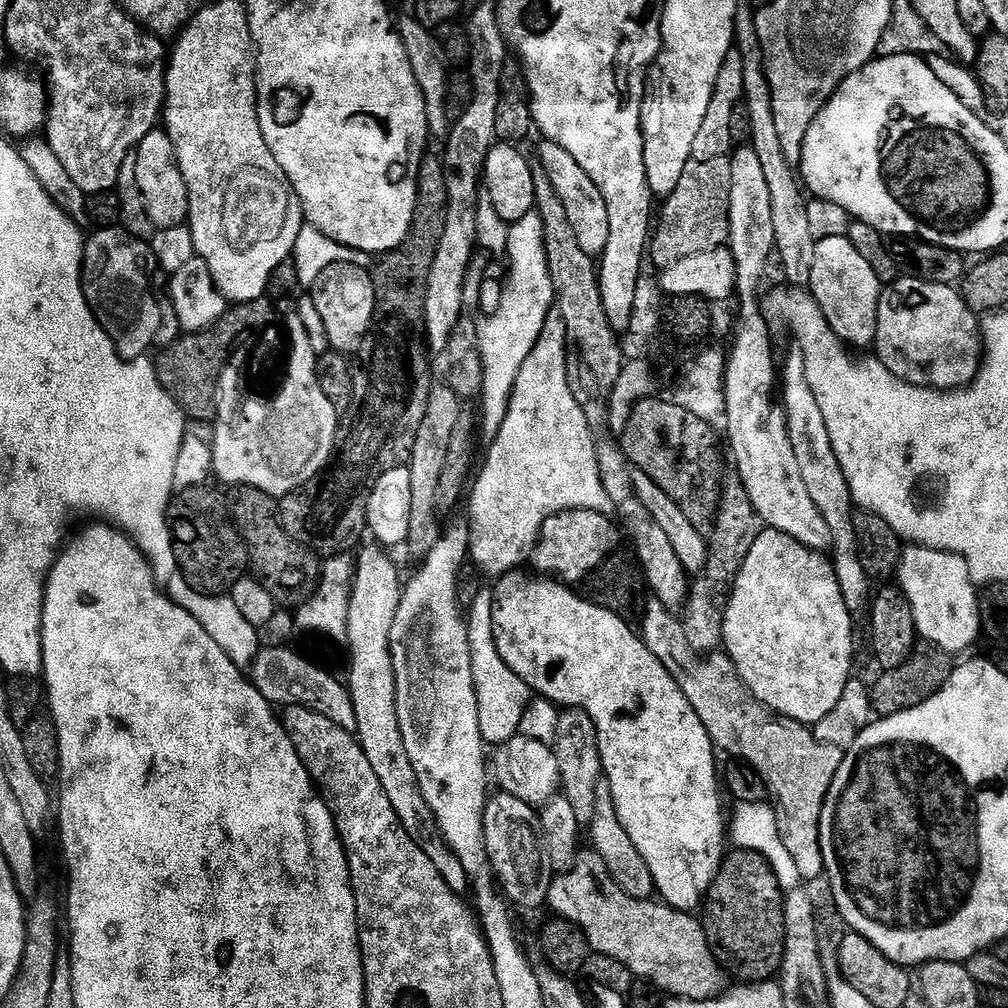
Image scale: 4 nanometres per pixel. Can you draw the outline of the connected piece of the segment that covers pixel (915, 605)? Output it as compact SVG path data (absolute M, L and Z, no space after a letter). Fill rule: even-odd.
M905 547L900 557L898 587L910 602L910 610L914 610L919 639L929 640L936 647L933 649L944 654L964 652L976 639L981 639L978 588L960 556L933 548Z

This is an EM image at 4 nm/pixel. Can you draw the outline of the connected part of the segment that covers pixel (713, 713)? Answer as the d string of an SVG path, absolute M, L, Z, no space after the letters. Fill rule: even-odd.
M655 598L647 601L643 616L642 639L645 646L650 650L650 654L654 654L654 658L658 658L658 662L662 662L662 666L666 666L674 682L678 682L686 702L690 702L690 706L694 706L694 714L702 718L702 726L706 726L706 734L710 734L713 745L721 753L729 752L732 758L739 758L760 775L767 799L776 809L778 834L782 838L782 846L786 846L786 854L794 858L794 866L798 866L801 881L821 879L824 876L824 859L820 849L820 815L824 799L830 790L830 782L834 782L834 774L838 774L838 766L844 760L845 749L818 742L811 727L798 724L795 720L783 719L769 712L763 704L759 704L741 682L734 662L723 651L713 651L707 658L701 659L704 660L701 664L692 664L694 652L688 643L688 635L684 633L683 623L677 619L675 621L671 617L673 615Z

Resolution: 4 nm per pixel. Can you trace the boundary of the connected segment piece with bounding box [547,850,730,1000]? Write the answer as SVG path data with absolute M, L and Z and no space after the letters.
M595 850L581 851L576 857L575 866L559 878L553 879L548 886L547 907L553 908L556 911L553 913L559 919L578 925L582 934L588 939L589 949L593 953L622 962L622 966L632 971L633 977L640 979L641 976L644 979L641 981L647 982L661 993L669 992L667 994L669 997L682 1000L714 1000L729 991L729 977L708 946L703 923L693 913L677 912L675 908L670 908L655 899L634 900L627 896L609 878L608 868Z

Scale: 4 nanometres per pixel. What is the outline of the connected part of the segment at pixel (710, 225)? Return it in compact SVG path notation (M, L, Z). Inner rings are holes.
M728 156L712 158L710 162L698 162L693 160L682 170L682 178L678 186L674 186L674 194L664 201L664 210L659 211L658 219L654 224L654 231L650 236L650 260L660 267L660 270L672 268L684 258L690 258L696 254L706 254L706 250L722 248L728 244L728 231L730 230L730 166L731 159Z

